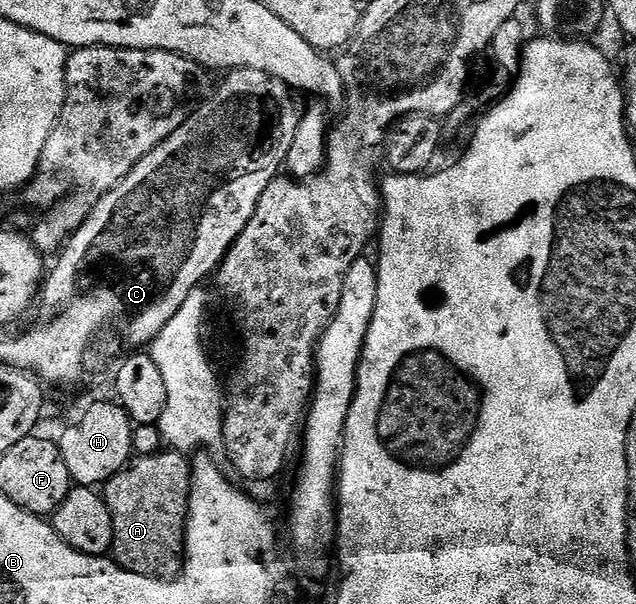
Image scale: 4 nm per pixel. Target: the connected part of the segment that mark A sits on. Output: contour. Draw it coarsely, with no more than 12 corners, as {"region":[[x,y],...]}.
{"region":[[161,449],[103,484],[111,558],[146,579],[184,566],[192,465]]}

